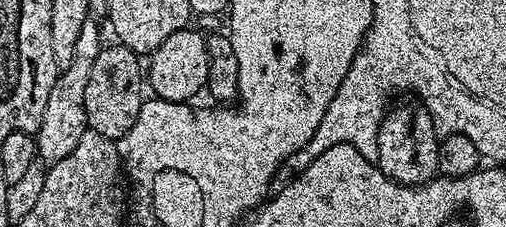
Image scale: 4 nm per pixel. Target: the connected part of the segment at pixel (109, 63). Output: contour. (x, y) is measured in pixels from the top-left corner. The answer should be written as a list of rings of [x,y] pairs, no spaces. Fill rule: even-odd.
[[[116,42],[102,47],[99,58],[95,58],[95,66],[91,66],[91,78],[87,78],[87,94],[83,94],[85,122],[88,131],[103,134],[103,138],[122,140],[135,126],[135,118],[139,118],[139,110],[143,103],[143,64],[138,53],[127,46]]]

